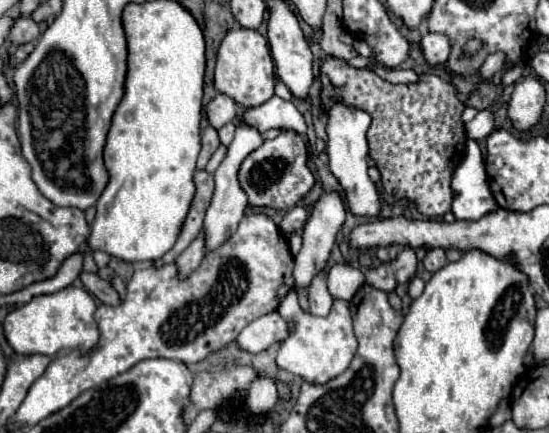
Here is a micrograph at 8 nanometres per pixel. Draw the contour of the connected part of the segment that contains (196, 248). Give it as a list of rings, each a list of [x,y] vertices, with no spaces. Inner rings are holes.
[[[203,232],[191,242],[191,246],[175,260],[175,266],[177,266],[177,278],[179,280],[185,280],[193,270],[199,268],[205,252],[203,252],[203,246],[205,246],[205,238],[203,238]]]

